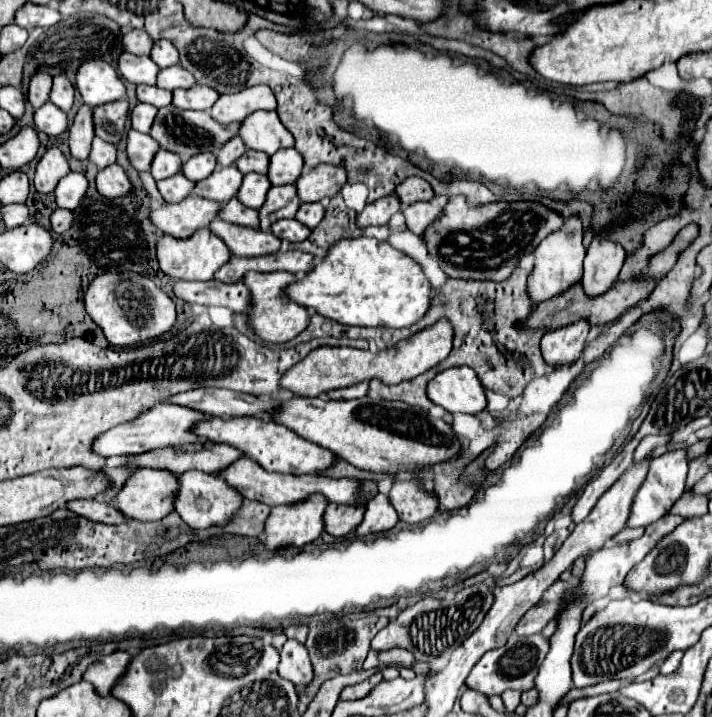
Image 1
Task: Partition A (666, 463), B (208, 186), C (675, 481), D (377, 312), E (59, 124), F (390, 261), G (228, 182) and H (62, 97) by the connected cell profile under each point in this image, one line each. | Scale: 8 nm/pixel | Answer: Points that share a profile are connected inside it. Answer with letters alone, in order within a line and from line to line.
A C
B G
D F
E
H

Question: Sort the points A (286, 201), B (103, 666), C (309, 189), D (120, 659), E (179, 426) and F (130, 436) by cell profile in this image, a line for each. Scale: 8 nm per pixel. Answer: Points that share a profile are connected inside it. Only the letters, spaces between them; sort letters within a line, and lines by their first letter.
A
B D
C
E F

